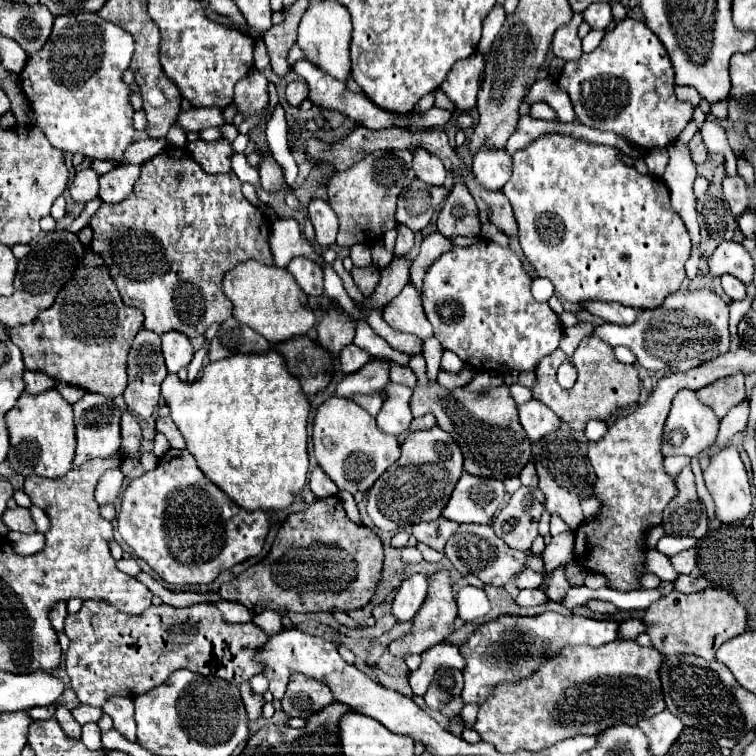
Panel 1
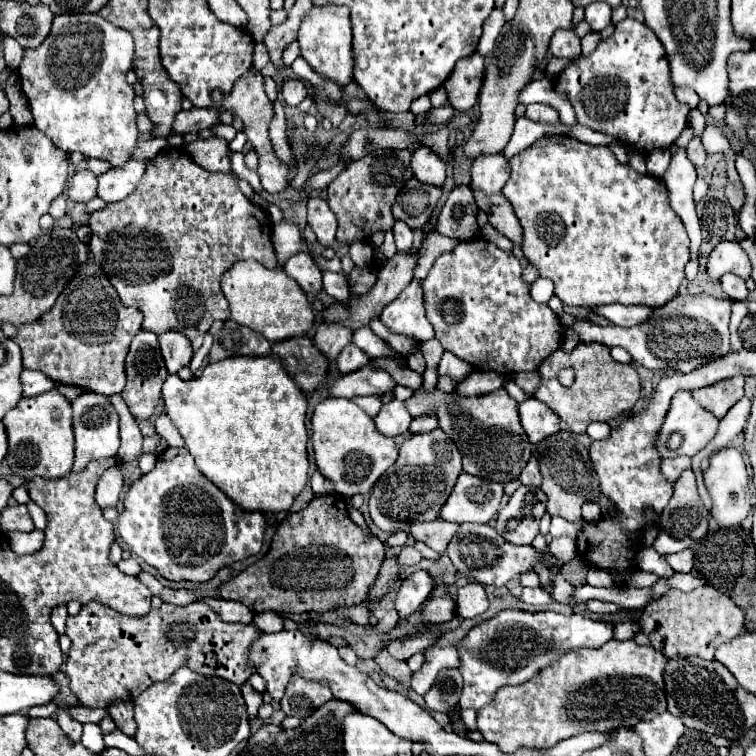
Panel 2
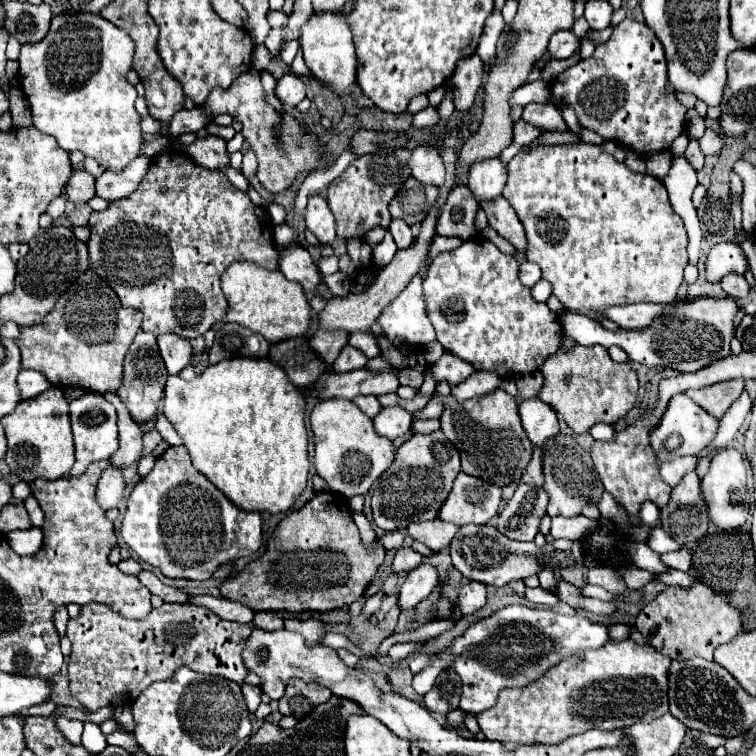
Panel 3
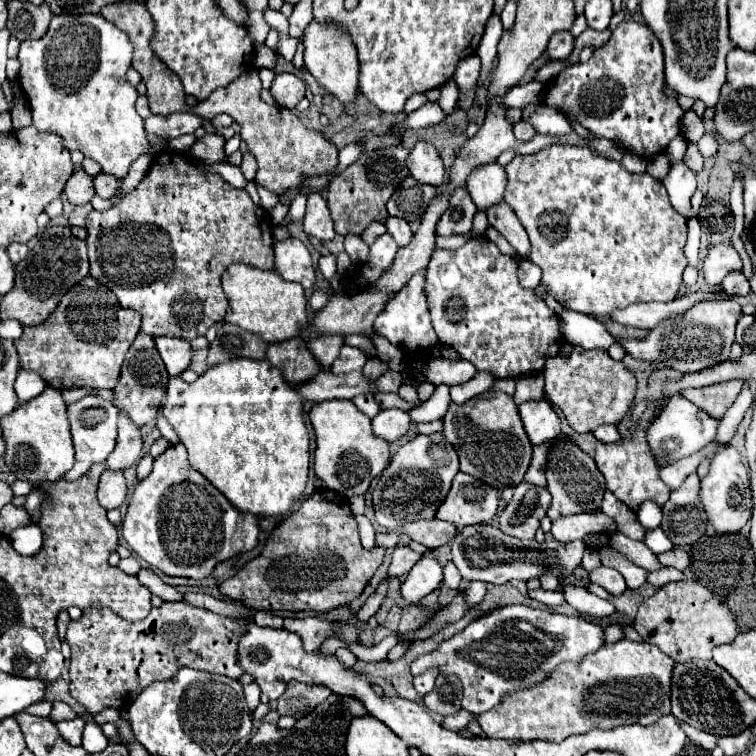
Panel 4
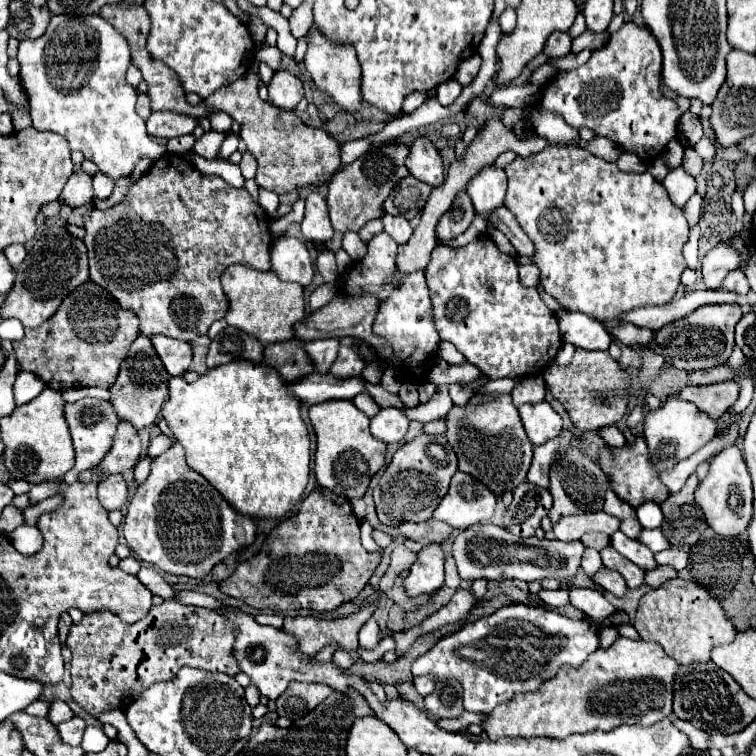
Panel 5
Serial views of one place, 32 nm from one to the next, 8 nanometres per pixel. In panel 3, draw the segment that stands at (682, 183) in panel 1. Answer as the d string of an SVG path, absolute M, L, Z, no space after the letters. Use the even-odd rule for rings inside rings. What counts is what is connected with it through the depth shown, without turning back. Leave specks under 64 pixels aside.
M684 156L674 158L670 172L666 174L666 178L662 180L668 194L670 194L670 204L672 208L686 220L686 230L688 230L688 258L690 264L698 264L700 258L700 222L696 216L696 210L692 206L692 192L696 188L696 172L692 170L692 166L684 160Z

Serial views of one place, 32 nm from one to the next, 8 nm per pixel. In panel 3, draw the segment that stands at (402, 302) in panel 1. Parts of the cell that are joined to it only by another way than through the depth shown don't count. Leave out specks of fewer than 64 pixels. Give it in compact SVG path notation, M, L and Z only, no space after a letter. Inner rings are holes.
M416 274L378 316L376 322L382 326L382 332L390 342L404 340L412 348L422 348L436 340L436 332L426 312L422 282L424 278Z

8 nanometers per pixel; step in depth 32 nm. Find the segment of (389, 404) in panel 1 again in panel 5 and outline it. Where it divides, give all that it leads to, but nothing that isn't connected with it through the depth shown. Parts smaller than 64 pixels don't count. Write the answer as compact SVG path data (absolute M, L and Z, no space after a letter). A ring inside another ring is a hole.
M384 408L370 418L370 432L384 444L402 442L408 432L408 418L398 408Z

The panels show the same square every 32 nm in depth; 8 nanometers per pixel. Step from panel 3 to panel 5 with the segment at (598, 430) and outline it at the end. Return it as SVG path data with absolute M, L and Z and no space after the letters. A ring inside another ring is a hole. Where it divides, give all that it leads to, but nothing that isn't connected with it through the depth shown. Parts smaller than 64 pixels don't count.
M614 426L602 428L602 438L604 438L610 446L614 446L614 448L624 448L624 446L626 446L626 436L624 436L618 428L614 428Z

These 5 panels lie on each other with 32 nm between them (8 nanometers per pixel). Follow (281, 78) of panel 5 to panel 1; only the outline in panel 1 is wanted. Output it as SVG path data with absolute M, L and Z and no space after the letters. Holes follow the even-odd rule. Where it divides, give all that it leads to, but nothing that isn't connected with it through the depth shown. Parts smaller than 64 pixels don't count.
M304 80L288 82L286 86L286 100L290 106L300 106L302 100L308 98L308 84Z

